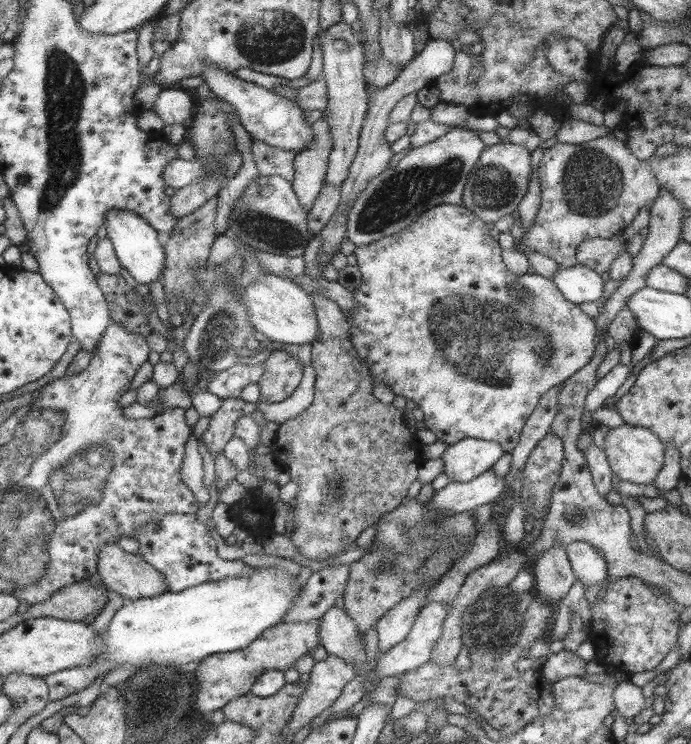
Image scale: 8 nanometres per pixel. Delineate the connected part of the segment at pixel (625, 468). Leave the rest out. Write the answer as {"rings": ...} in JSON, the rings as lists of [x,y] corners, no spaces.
{"rings":[[[622,424],[619,428],[610,428],[604,438],[604,451],[610,463],[611,471],[619,480],[636,484],[653,484],[658,471],[663,467],[666,447],[660,438],[648,428]]]}

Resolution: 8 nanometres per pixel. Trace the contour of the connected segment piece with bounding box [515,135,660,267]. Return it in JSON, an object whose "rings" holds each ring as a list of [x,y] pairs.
{"rings":[[[609,135],[582,144],[556,143],[543,152],[537,170],[541,186],[541,207],[535,224],[524,228],[525,236],[522,241],[515,240],[515,246],[520,252],[534,249],[536,252],[544,253],[560,267],[569,267],[578,262],[580,243],[596,237],[608,239],[628,228],[643,208],[651,210],[659,195],[660,187],[652,173],[650,161],[640,160],[624,141]]]}

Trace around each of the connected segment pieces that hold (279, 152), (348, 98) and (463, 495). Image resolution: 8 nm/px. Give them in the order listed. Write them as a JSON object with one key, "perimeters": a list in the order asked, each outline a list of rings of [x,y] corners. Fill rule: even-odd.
{"perimeters":[[[[251,138],[252,158],[261,176],[282,176],[294,180],[293,160],[297,155],[293,150],[269,145],[266,141]]],[[[344,21],[333,24],[320,34],[322,50],[323,78],[327,84],[328,106],[324,117],[331,126],[335,148],[331,152],[327,167],[326,184],[341,188],[350,175],[349,168],[359,149],[359,132],[367,109],[366,80],[363,75],[364,49],[351,24]]],[[[494,471],[483,472],[470,482],[451,482],[434,492],[426,508],[432,512],[474,512],[484,504],[494,505],[507,490],[506,481]]]]}

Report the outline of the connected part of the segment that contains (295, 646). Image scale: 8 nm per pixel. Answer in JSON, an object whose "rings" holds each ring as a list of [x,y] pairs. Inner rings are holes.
{"rings":[[[313,618],[310,622],[280,622],[267,628],[252,644],[239,651],[211,655],[200,662],[193,675],[197,680],[195,712],[208,717],[215,710],[227,706],[231,700],[247,694],[260,675],[269,670],[285,671],[302,657],[310,655],[310,650],[319,646],[319,622]]]}

